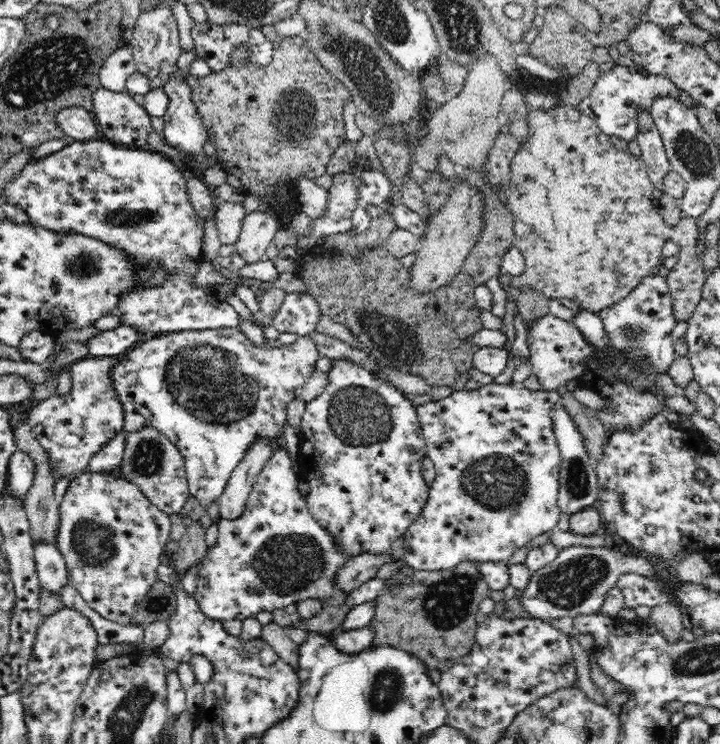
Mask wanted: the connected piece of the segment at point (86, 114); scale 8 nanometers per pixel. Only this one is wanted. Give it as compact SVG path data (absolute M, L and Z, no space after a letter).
M80 107L60 108L54 114L56 129L68 140L90 141L97 135L94 117L88 109Z

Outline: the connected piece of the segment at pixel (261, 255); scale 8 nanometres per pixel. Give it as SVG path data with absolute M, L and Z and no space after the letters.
M256 211L244 217L240 224L238 240L233 245L243 258L245 265L266 259L266 250L278 229L278 220L266 213Z

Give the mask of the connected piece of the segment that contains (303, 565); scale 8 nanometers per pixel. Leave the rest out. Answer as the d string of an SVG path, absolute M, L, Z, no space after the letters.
M283 446L277 447L258 474L242 516L234 521L222 518L218 521L218 542L209 547L198 568L194 597L210 622L229 623L234 619L246 620L258 613L271 614L276 609L285 609L306 598L328 599L329 607L350 602L350 596L345 597L340 592L335 594L332 587L336 570L348 558L338 553L333 539L308 511L305 497L298 490L299 477L292 470L292 461L287 450Z

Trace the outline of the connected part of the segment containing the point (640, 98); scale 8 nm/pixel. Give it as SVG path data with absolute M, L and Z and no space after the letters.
M618 65L599 76L588 96L580 102L579 106L608 137L617 136L626 142L632 142L638 137L640 114L644 114L643 112L651 114L653 104L659 98L679 101L680 89L664 77L654 75L644 77L636 73L634 66L629 69Z

